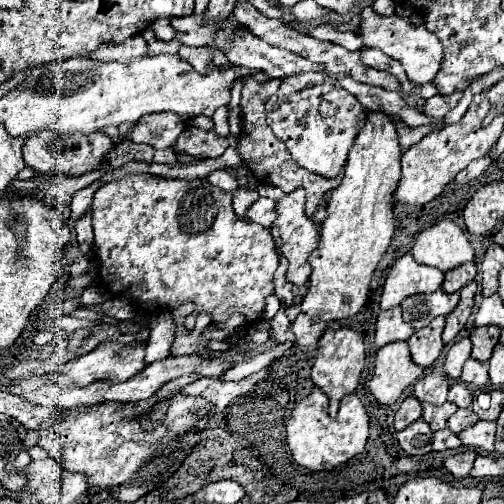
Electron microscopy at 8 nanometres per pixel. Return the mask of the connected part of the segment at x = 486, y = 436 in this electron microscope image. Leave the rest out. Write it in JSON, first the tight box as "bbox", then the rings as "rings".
{"bbox":[458,420,496,452],"rings":[[[480,420],[474,426],[462,430],[458,436],[460,436],[460,440],[462,440],[462,444],[466,448],[492,452],[494,450],[494,432],[496,432],[496,424],[494,422]]]}

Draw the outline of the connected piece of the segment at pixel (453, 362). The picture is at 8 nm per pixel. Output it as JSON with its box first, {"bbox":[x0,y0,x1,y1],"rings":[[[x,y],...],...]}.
{"bbox":[444,338,470,378],"rings":[[[460,338],[458,342],[454,342],[450,348],[448,348],[448,354],[444,358],[444,372],[448,374],[448,378],[460,378],[460,370],[462,370],[462,364],[464,360],[470,358],[470,338]]]}

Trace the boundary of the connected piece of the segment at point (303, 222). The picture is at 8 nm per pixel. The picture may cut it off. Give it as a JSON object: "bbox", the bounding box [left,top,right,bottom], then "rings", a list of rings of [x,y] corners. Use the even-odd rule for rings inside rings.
{"bbox":[270,188,318,286],"rings":[[[302,188],[284,194],[284,198],[276,200],[274,212],[276,212],[276,220],[270,226],[270,234],[276,242],[276,246],[280,248],[280,254],[288,260],[288,270],[286,270],[286,280],[296,284],[296,286],[304,286],[308,282],[310,276],[310,264],[308,264],[308,254],[316,248],[318,242],[318,224],[312,222],[306,214],[304,214],[304,196],[306,192]]]}

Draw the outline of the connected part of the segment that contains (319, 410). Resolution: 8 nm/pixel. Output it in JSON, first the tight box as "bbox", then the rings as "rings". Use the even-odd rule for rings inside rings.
{"bbox":[286,388,368,470],"rings":[[[314,388],[292,412],[286,424],[286,440],[294,460],[308,470],[332,470],[342,462],[364,450],[368,440],[368,414],[356,394],[348,394],[340,400],[336,418],[328,416],[328,398],[320,388]]]}

